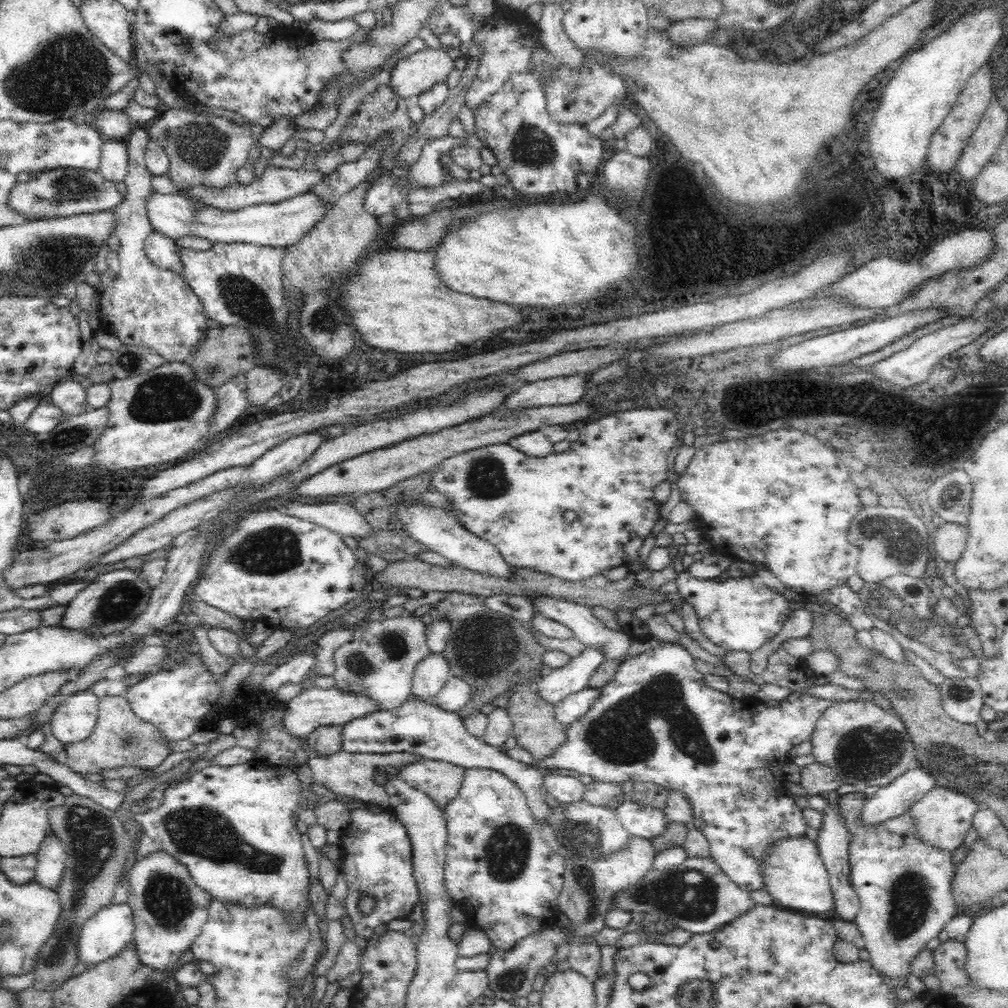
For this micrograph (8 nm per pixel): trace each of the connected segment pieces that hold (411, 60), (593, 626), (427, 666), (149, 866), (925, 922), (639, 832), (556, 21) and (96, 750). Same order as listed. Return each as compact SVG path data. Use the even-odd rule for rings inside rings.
M427 46L395 62L386 82L407 102L428 90L436 82L446 81L452 68L453 59L446 50L436 50Z
M538 596L538 598L530 598L531 602L535 602L536 610L548 618L552 618L564 625L570 630L576 640L579 640L585 648L595 648L602 653L602 656L608 660L626 660L630 656L630 646L634 641L633 637L618 627L606 626L602 619L595 617L590 608L581 604L576 604L570 600L560 600L559 598L548 598L547 596Z
M429 654L426 660L422 660L416 666L411 696L426 704L433 704L438 691L450 677L447 658L442 654L440 656Z
M154 852L150 856L144 856L144 860L135 862L128 871L130 897L127 904L130 904L134 914L133 943L137 959L154 970L174 971L184 952L191 950L192 942L202 932L202 926L208 920L212 897L196 883L186 866L178 863L166 852Z
M862 791L840 794L838 805L844 816L844 829L848 831L848 862L849 878L852 889L859 897L861 906L855 923L864 939L864 948L870 956L869 963L882 978L887 978L889 987L894 990L908 987L908 978L912 960L918 952L922 952L932 938L944 930L944 926L961 913L954 901L951 888L957 866L952 860L952 851L928 844L917 836L917 823L909 812L896 818L884 820L876 826L864 826L860 821L860 814L864 804L869 800Z
M624 801L614 809L620 825L632 837L652 839L659 836L668 826L664 810L640 807L633 801Z
M550 2L543 6L543 13L538 22L540 40L557 62L566 63L570 67L579 67L583 56L563 29L561 18L564 15L565 11L560 2Z
M124 695L104 696L99 699L98 718L92 734L86 740L64 747L63 759L79 776L100 774L126 766L149 770L160 765L170 755L167 742L153 724L138 718L132 712ZM125 743L128 743L127 747L123 748Z

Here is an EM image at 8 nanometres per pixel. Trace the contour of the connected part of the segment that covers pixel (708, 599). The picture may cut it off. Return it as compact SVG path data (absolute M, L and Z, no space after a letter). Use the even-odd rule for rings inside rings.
M745 568L741 577L729 577L725 580L717 580L716 577L704 580L694 578L687 570L676 576L679 594L686 599L698 616L700 632L716 646L722 646L726 650L746 650L754 652L768 644L786 624L786 618L792 614L790 608L791 600L786 598L784 593L770 589L766 584L761 584L753 573Z

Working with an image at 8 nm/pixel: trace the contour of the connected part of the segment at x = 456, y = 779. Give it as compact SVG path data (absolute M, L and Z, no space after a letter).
M428 758L402 764L397 769L396 778L426 794L439 807L456 798L465 776L462 766Z

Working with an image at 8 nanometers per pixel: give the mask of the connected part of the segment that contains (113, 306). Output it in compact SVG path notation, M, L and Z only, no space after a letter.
M148 125L135 126L131 132L131 139L125 144L128 160L127 175L123 182L127 186L127 191L120 204L114 208L114 215L116 215L116 232L114 233L118 235L121 242L120 250L117 252L120 257L121 269L117 280L113 280L106 292L100 297L102 309L97 312L97 316L103 327L111 334L116 335L122 344L150 348L160 353L166 361L185 361L190 357L190 354L199 348L198 344L207 336L209 318L204 313L200 299L186 285L180 269L177 269L176 272L158 269L146 258L144 252L145 240L152 232L156 231L152 228L152 221L148 217L148 198L153 192L151 187L153 174L148 171L144 160L144 154L146 154L146 148L148 148L150 140Z

